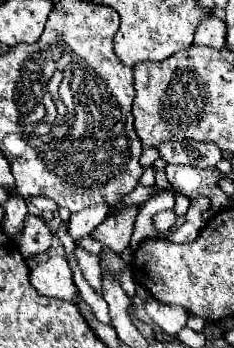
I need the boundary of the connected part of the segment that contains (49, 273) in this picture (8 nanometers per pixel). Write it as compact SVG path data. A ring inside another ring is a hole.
M28 255L26 261L30 267L30 281L40 295L62 299L68 303L76 303L80 299L72 269L65 258L54 256L44 263L38 263L32 255Z

